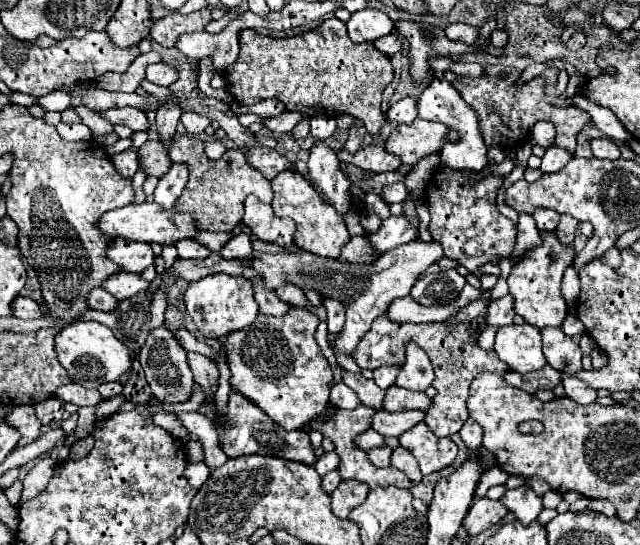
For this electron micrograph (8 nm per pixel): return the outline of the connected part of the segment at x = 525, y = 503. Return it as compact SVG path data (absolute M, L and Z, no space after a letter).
M523 484L521 488L515 488L515 490L507 490L505 496L501 498L501 502L517 516L517 520L521 524L531 524L543 510L541 496L537 496L527 484Z

